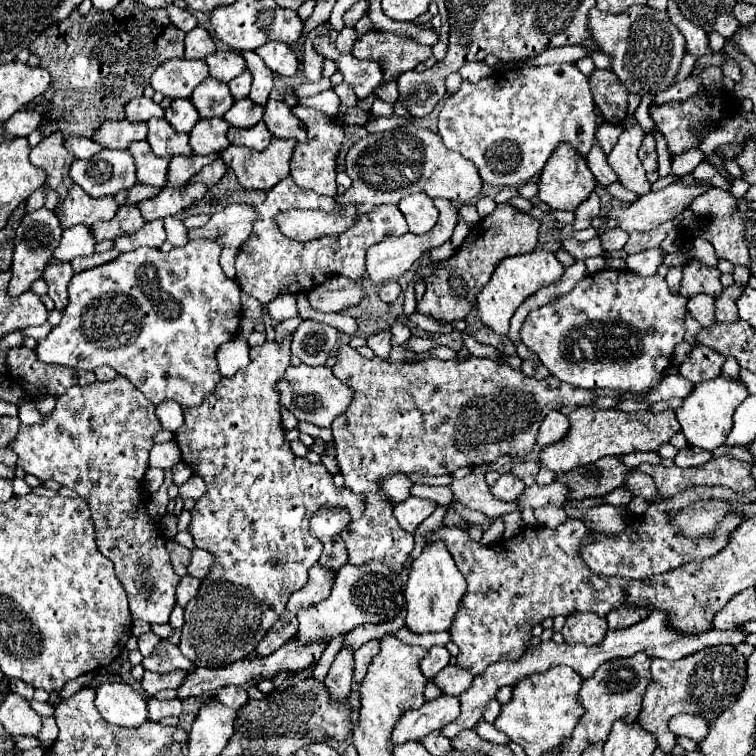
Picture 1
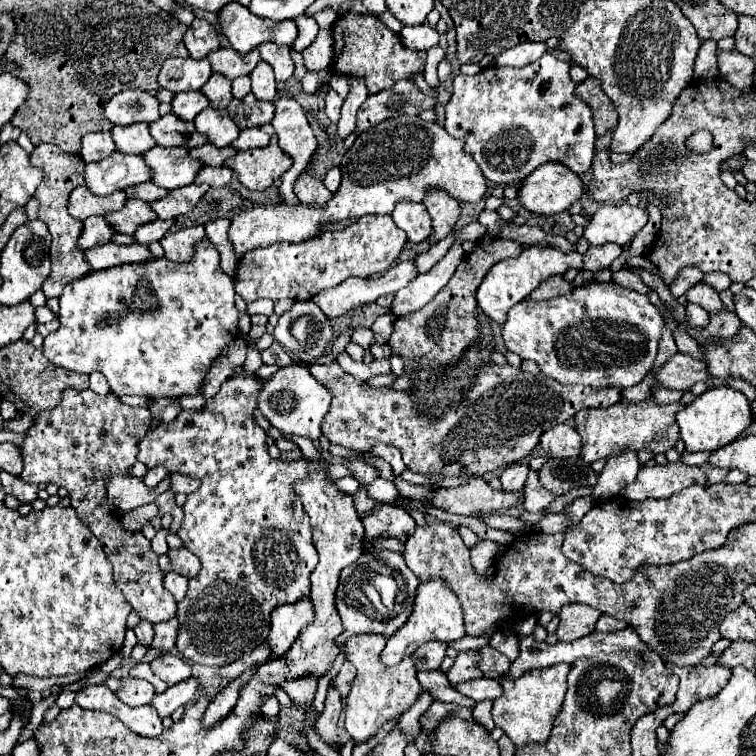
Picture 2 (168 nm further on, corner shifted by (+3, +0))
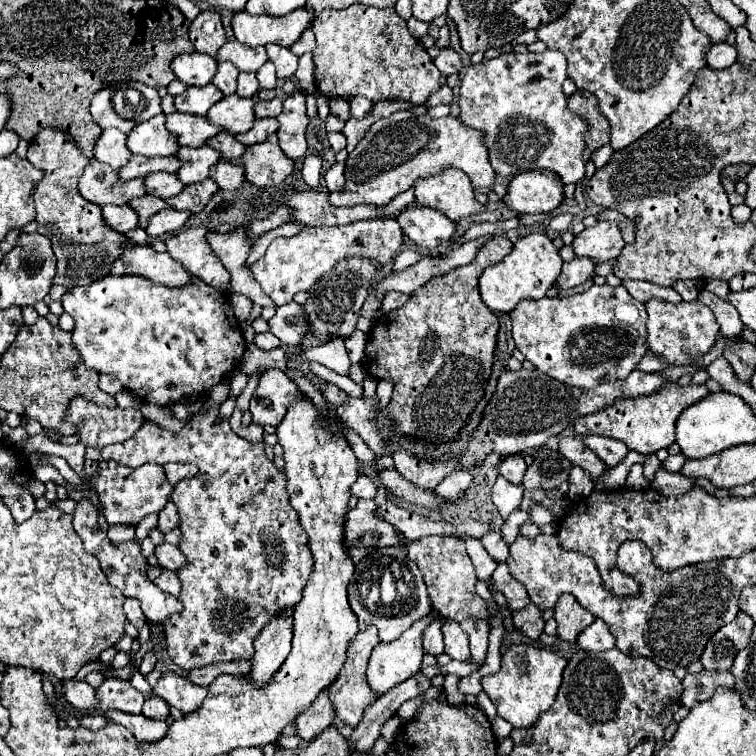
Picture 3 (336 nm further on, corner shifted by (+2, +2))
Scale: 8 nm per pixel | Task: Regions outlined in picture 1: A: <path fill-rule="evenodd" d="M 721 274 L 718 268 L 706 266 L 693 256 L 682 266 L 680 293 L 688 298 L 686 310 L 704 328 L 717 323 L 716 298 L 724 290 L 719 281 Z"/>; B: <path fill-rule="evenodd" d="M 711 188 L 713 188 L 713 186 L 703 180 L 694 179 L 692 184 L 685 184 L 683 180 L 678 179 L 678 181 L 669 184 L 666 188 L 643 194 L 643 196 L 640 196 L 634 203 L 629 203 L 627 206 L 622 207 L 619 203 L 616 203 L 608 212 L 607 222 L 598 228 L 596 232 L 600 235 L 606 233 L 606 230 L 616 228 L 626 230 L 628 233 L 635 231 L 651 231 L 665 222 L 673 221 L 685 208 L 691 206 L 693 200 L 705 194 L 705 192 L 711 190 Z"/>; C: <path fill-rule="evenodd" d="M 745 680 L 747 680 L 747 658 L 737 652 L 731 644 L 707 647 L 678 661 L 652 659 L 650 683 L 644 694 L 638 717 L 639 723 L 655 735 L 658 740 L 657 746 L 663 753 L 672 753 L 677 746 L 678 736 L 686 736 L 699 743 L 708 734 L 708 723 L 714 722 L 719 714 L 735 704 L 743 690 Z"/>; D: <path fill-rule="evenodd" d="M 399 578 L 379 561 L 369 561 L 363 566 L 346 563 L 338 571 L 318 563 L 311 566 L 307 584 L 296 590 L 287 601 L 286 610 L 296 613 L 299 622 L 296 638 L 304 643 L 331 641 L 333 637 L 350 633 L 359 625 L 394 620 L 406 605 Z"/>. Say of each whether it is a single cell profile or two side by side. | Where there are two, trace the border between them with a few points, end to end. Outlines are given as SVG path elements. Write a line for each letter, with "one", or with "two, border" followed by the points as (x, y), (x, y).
A: two, border (715, 298), (707, 293), (696, 293), (688, 299)
B: one
C: two, border (707, 723), (699, 714), (678, 713), (669, 721), (669, 727), (678, 735)
D: two, border (338, 571), (335, 574), (330, 594), (313, 605), (301, 608), (296, 613)

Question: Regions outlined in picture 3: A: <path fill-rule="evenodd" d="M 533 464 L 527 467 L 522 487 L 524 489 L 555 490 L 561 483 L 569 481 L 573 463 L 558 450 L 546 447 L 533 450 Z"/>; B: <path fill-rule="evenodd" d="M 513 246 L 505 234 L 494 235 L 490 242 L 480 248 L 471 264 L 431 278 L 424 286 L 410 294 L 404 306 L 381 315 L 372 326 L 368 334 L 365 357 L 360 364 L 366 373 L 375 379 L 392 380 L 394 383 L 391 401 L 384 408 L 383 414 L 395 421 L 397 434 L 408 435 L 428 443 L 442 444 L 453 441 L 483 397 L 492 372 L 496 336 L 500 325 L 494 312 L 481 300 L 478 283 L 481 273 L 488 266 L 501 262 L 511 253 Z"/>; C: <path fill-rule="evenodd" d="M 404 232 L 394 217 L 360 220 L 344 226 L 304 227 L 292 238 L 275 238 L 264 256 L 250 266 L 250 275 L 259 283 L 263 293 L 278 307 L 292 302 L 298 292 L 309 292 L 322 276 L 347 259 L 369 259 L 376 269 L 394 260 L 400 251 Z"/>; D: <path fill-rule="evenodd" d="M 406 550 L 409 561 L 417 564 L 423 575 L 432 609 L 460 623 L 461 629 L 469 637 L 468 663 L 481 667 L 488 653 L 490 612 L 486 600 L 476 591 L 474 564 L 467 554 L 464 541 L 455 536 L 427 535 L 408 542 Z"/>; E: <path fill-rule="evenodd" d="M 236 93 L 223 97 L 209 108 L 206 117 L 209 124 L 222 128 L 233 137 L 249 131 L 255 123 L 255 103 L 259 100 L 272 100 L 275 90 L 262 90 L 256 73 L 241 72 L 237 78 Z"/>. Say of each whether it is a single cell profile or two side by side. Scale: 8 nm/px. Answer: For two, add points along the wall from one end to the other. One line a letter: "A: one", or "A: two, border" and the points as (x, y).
A: one
B: one
C: one
D: two, border (487, 620), (467, 618), (460, 623)
E: two, border (260, 89), (250, 98), (242, 98), (235, 93)

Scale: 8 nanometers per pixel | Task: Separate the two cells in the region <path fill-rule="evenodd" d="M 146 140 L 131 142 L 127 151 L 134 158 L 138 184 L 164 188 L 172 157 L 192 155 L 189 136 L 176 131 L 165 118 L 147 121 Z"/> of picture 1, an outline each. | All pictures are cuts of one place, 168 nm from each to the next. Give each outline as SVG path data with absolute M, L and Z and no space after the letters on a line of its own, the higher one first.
M165 118L147 121L148 134L146 137L149 147L158 157L175 157L192 155L189 147L189 136L176 131Z
M146 140L131 142L127 151L135 161L137 183L164 188L172 157L158 157Z

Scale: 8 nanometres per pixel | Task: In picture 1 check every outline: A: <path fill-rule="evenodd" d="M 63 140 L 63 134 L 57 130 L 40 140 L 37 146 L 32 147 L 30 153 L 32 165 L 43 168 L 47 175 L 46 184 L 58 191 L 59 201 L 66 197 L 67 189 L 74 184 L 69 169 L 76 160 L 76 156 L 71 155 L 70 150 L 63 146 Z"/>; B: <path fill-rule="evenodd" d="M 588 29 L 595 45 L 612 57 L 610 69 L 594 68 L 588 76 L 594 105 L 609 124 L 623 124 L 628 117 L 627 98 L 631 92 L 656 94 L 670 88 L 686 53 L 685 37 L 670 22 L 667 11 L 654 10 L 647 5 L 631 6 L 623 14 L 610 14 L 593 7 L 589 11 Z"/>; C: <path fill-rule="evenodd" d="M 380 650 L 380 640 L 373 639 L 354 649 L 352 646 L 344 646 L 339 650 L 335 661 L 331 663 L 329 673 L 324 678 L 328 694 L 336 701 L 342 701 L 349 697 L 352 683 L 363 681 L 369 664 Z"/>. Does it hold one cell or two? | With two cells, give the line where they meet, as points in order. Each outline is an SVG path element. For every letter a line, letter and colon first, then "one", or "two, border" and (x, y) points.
A: one
B: two, border (610, 69), (619, 81), (629, 93)
C: two, border (354, 649), (354, 670), (352, 673), (354, 680)

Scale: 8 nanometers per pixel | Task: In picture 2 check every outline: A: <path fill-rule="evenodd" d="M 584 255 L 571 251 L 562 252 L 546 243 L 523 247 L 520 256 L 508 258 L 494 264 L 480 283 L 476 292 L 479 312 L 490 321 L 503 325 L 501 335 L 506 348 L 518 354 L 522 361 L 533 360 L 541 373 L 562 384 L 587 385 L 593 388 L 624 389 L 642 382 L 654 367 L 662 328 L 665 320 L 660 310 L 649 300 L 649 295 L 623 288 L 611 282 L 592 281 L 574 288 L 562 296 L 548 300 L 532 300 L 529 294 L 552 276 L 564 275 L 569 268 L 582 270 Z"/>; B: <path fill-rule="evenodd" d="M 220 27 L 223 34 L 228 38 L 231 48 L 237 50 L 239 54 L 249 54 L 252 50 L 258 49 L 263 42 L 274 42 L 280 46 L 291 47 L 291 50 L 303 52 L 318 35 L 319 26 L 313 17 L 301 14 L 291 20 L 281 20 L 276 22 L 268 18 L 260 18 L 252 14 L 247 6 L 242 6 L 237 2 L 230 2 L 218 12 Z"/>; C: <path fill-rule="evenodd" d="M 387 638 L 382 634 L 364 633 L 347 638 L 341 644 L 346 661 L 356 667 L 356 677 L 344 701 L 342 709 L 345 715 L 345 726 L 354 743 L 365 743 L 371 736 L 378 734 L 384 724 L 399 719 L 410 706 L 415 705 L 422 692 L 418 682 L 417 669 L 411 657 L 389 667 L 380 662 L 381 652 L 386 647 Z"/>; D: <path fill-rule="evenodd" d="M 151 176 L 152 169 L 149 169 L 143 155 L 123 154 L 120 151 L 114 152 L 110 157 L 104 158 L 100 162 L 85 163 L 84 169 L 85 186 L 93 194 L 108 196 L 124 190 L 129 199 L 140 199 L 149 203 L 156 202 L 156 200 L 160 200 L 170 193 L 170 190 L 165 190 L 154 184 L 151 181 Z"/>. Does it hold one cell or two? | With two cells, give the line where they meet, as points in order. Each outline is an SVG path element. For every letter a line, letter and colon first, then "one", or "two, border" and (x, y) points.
A: two, border (528, 298), (526, 297), (518, 301), (507, 312), (506, 319), (502, 324)
B: two, border (295, 19), (297, 35), (291, 47)
C: one
D: two, border (150, 181), (136, 183), (123, 189)

